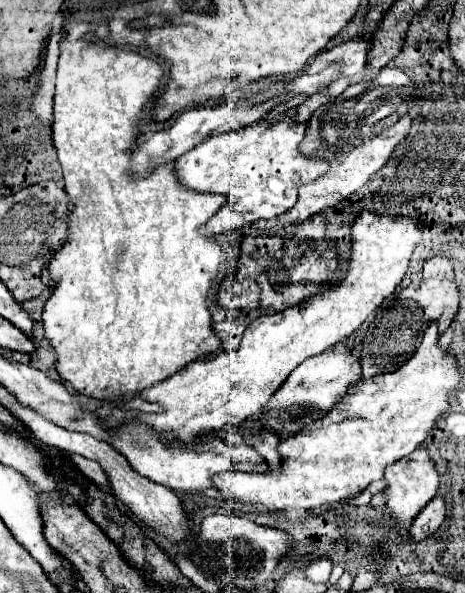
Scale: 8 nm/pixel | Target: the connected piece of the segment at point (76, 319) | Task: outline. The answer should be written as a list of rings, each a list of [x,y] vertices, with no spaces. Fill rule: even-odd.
[[[75,22],[75,26],[67,26],[65,38],[61,40],[59,48],[59,66],[57,66],[57,90],[55,90],[55,106],[53,106],[53,144],[59,154],[59,162],[63,168],[63,184],[65,192],[69,194],[71,202],[75,204],[73,212],[69,214],[69,244],[61,250],[55,252],[55,262],[51,262],[51,278],[55,280],[55,290],[53,296],[47,300],[45,310],[43,310],[43,326],[45,326],[45,338],[53,344],[57,352],[57,372],[61,378],[73,384],[73,388],[81,394],[93,396],[93,398],[115,398],[121,396],[121,402],[125,406],[131,406],[131,410],[159,410],[159,406],[151,406],[149,402],[143,402],[141,398],[135,398],[135,392],[149,388],[161,380],[167,380],[169,376],[177,374],[183,370],[189,362],[195,362],[199,358],[205,358],[207,354],[215,352],[221,344],[219,336],[213,330],[211,324],[211,312],[209,306],[213,304],[213,298],[217,296],[215,292],[215,280],[221,272],[221,268],[229,262],[227,252],[219,246],[215,236],[211,234],[201,234],[201,226],[209,222],[209,218],[225,206],[229,200],[223,194],[201,194],[197,190],[189,190],[179,182],[175,162],[165,162],[157,168],[151,170],[147,176],[135,176],[131,172],[131,160],[137,150],[137,140],[139,140],[139,124],[145,118],[145,112],[149,110],[147,104],[153,102],[153,96],[161,84],[163,78],[163,68],[157,60],[147,58],[135,50],[127,50],[123,46],[115,46],[105,42],[109,36],[109,24],[105,22]],[[87,34],[93,34],[97,40],[91,42],[87,40]]]

